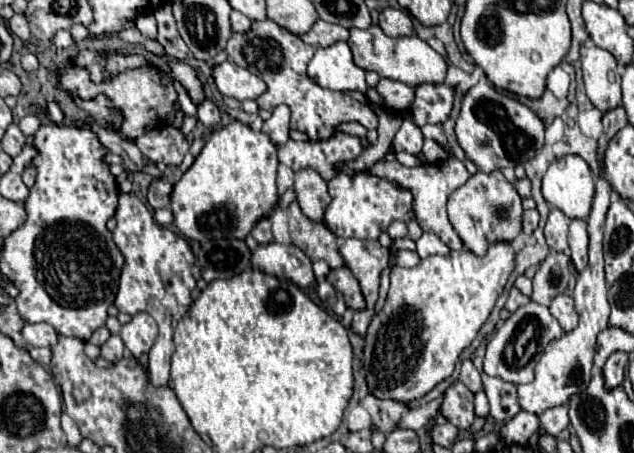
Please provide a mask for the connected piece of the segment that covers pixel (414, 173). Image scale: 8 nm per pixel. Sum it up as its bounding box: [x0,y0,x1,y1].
[371,157,469,251]

